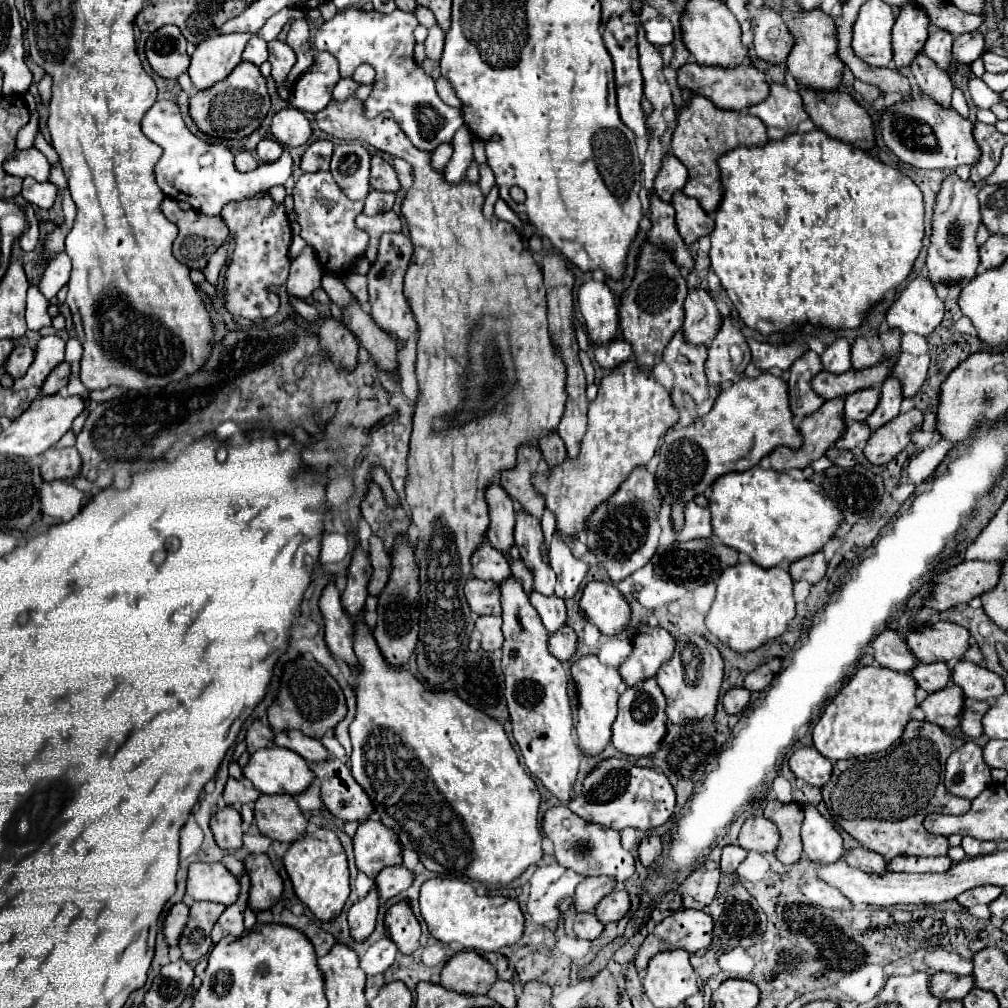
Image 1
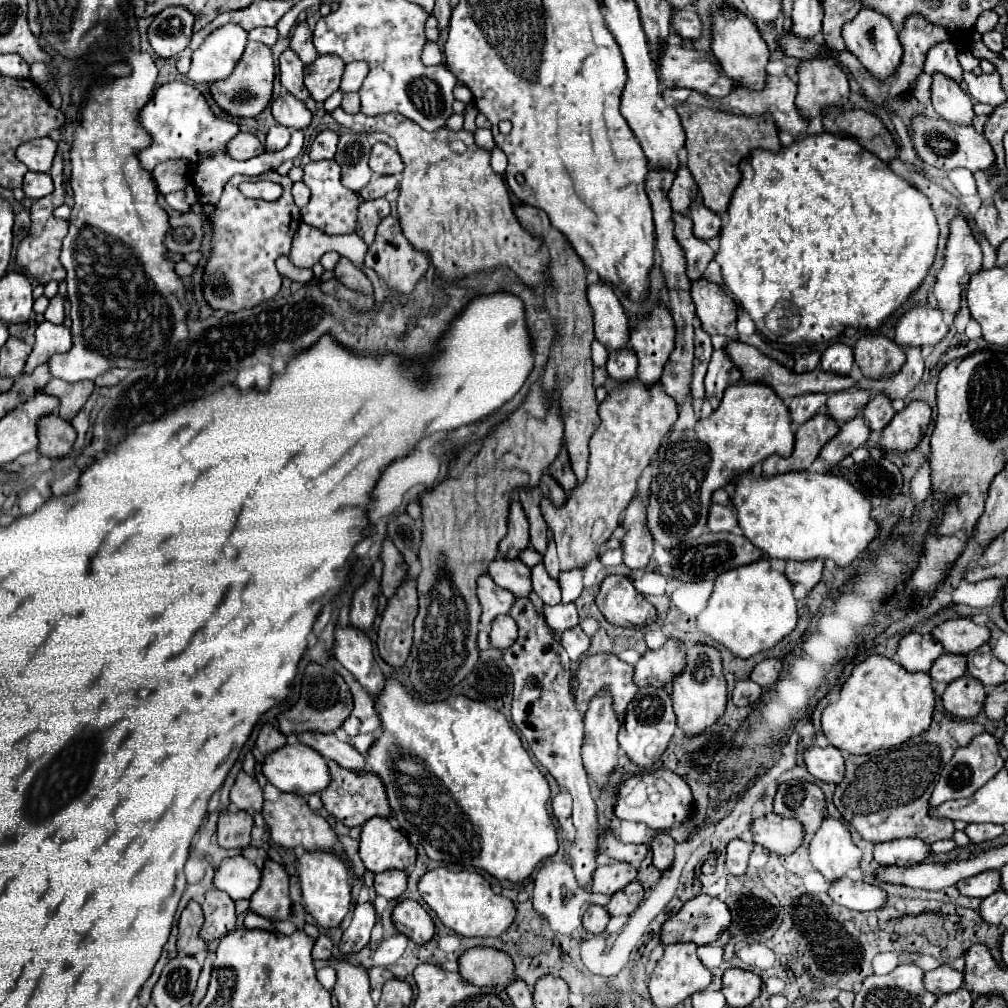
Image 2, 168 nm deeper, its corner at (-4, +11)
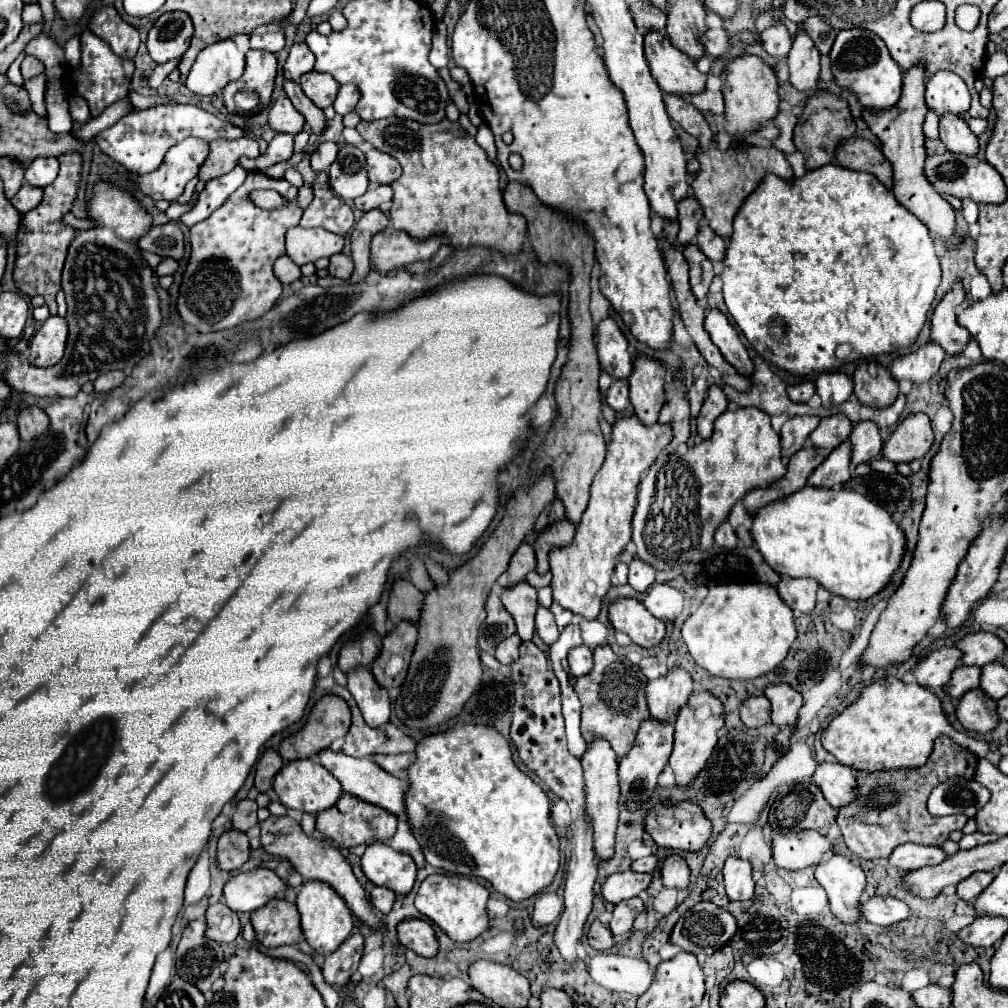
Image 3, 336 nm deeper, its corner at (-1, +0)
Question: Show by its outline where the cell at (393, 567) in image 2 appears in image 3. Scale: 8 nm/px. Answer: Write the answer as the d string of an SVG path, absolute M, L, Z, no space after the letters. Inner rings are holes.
M405 580L395 582L391 598L389 598L389 606L387 606L389 620L395 626L403 620L417 624L423 610L423 600L425 600L425 594L417 590L411 582L405 582Z

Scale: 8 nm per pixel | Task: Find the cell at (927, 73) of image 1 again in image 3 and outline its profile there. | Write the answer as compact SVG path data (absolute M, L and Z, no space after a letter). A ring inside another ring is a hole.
M945 114L939 122L939 136L945 148L953 154L965 154L965 156L977 156L979 142L977 136L971 132L967 122L961 116Z

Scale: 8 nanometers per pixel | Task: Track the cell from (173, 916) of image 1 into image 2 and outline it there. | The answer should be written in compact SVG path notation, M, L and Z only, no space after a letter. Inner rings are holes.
M188 901L178 921L178 953L196 955L206 949L206 943L198 935L202 923L204 923L204 915L200 905L196 901Z

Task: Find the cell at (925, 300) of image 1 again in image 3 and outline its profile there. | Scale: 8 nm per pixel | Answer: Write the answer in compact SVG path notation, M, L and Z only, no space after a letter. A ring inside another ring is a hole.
M929 342L925 348L919 348L913 354L897 358L891 366L891 376L897 382L911 380L913 384L925 384L937 376L943 358L943 348Z

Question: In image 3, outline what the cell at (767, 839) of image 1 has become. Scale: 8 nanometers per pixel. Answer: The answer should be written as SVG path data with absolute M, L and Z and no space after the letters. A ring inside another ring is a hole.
M815 830L777 834L773 836L773 860L779 868L801 870L807 866L817 866L825 852L831 852L833 846L835 840L829 840Z

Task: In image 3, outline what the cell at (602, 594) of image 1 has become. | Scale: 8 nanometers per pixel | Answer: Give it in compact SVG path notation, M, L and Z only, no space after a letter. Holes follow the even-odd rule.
M617 598L609 606L609 618L615 630L629 634L629 638L641 648L655 648L665 638L665 624L657 620L639 600Z

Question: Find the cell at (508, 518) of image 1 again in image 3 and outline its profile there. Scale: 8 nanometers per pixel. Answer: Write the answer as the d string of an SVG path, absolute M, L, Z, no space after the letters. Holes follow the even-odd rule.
M523 542L523 544L519 546L519 550L513 554L507 572L503 572L497 582L499 582L501 588L509 588L509 586L513 586L513 584L519 584L519 582L525 580L525 576L527 576L529 572L535 570L535 566L537 566L535 552L533 552L533 548L531 548L527 542Z

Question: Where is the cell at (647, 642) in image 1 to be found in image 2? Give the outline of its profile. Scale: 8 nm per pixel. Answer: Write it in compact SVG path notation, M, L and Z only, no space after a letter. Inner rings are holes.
M668 639L664 647L648 651L634 665L634 683L638 687L666 687L674 675L686 665L686 645L678 639Z

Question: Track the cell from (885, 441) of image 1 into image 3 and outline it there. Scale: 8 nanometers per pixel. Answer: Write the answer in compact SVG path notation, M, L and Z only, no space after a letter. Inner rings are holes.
M921 412L909 414L883 446L883 456L895 464L921 460L931 450L933 440L929 418Z

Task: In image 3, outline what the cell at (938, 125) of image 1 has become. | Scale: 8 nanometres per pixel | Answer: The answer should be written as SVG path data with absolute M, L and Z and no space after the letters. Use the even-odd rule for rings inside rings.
M951 152L929 156L925 162L925 174L927 174L927 180L935 186L935 190L939 194L957 196L961 200L969 198L977 204L1001 204L1003 200L1007 200L1007 188L1005 188L1003 178L999 176L999 172L995 168L991 168L991 164L987 164L975 156L973 158L955 156Z

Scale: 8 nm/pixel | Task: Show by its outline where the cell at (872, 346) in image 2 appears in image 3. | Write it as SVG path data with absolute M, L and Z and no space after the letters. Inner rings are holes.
M863 362L853 376L855 396L861 404L871 408L887 408L895 402L899 388L889 370L877 362Z

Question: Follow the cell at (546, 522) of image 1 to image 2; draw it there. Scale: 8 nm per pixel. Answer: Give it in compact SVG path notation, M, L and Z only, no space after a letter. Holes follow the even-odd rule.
M552 539L548 541L546 553L544 553L544 565L546 565L546 571L550 573L550 577L558 577L558 573L560 573L560 569L558 569L558 555L556 555L556 545L554 545Z

